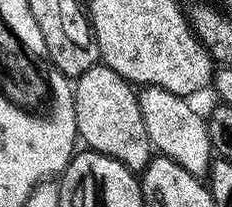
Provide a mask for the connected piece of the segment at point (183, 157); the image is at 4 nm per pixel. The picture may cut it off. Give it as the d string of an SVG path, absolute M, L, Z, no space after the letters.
M143 87L138 92L141 117L145 119L145 133L149 133L152 148L160 156L171 158L189 173L198 177L208 174L213 162L211 138L207 132L207 120L190 107L188 100L160 87Z

